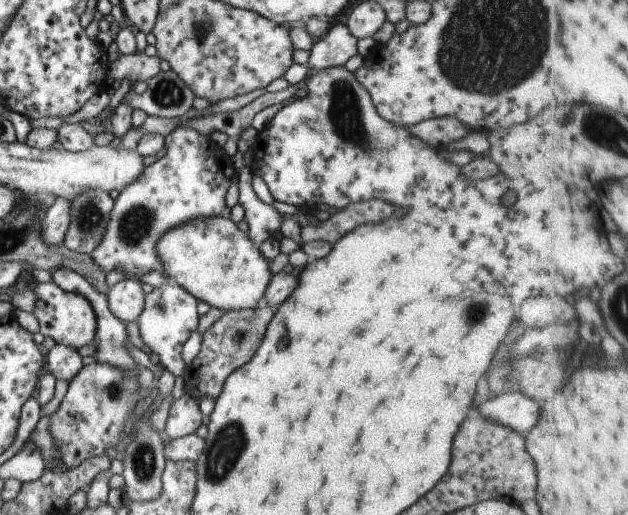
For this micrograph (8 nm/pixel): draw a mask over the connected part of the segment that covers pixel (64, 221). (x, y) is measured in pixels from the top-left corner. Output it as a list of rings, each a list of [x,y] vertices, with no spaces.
[[[58,197],[46,210],[42,219],[40,237],[44,245],[61,245],[66,239],[66,231],[70,227],[70,200]]]

